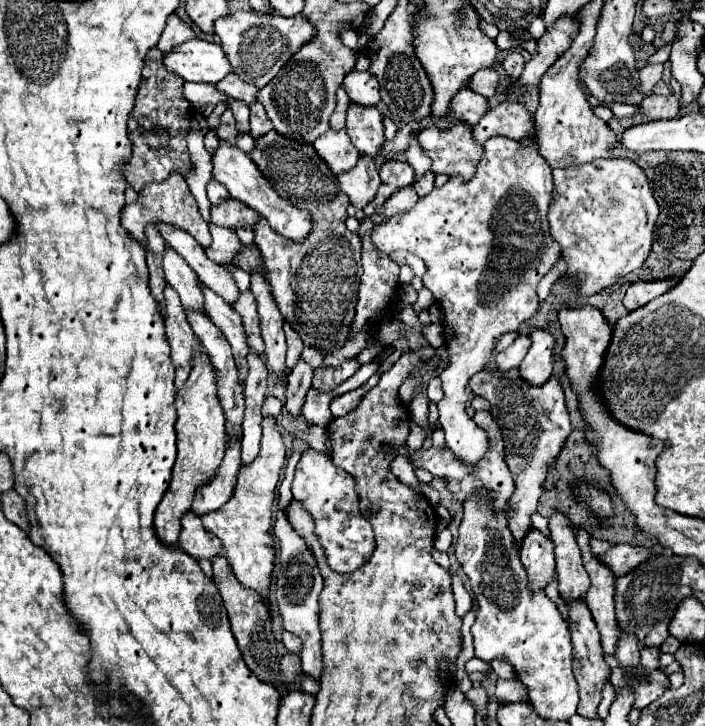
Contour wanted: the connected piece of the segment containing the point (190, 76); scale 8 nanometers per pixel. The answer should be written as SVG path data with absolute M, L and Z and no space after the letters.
M199 38L181 44L177 50L173 50L173 54L165 54L165 66L183 80L209 84L215 84L233 72L221 44Z

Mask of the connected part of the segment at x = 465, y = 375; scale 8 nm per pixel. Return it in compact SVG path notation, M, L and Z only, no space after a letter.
M495 136L489 138L483 148L485 152L477 166L475 178L469 182L461 182L461 178L449 178L445 186L435 188L429 196L419 198L411 210L395 214L385 222L375 224L371 230L375 250L387 256L395 250L405 250L419 256L427 266L423 284L433 292L437 304L445 312L443 338L451 354L449 368L439 374L445 390L445 398L437 404L439 424L445 432L447 448L453 450L453 454L457 454L461 464L467 468L475 468L489 448L487 432L481 430L465 412L467 382L475 372L485 368L495 342L503 334L517 332L525 320L535 316L539 310L537 284L561 256L561 246L553 240L547 220L555 188L551 174L553 168L539 154L537 142L523 146L517 140Z

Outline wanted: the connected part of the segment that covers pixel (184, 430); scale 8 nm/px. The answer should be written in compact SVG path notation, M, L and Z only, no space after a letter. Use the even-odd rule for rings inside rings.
M199 352L191 360L193 368L183 384L183 388L177 392L175 404L177 404L177 460L173 466L173 478L169 484L169 490L165 492L165 498L161 500L161 506L157 506L155 514L155 530L157 536L167 544L177 544L179 530L181 530L181 514L191 508L193 494L201 482L207 482L217 466L221 464L221 458L225 454L227 444L227 432L225 432L225 412L221 408L221 400L217 396L217 370L209 360L207 352Z

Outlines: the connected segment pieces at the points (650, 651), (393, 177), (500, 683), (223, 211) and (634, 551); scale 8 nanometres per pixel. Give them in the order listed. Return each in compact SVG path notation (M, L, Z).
M645 648L640 650L640 664L647 670L659 669L659 648Z
M391 160L391 162L385 162L379 168L379 176L381 176L381 186L377 190L375 200L364 208L365 216L371 216L375 212L375 208L381 206L395 190L413 184L415 170L407 162L395 162L395 160Z
M513 678L513 680L497 680L495 696L497 696L499 704L528 701L527 688L521 686L521 682L517 682L517 678Z
M227 198L221 204L211 206L211 222L215 226L225 226L225 228L251 228L257 222L259 214L245 206L243 202L237 202L233 198Z
M617 544L611 550L607 550L605 554L601 554L601 562L605 562L615 576L621 576L629 570L633 570L633 566L645 562L651 556L651 552L647 548L637 548L631 544Z

